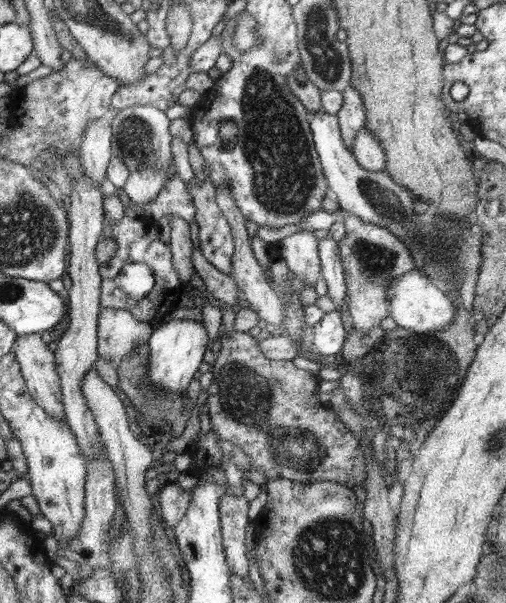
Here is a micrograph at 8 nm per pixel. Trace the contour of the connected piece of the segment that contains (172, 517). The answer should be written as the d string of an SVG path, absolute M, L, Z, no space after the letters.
M163 482L156 495L157 507L162 508L163 520L172 530L186 516L192 498L177 482Z

